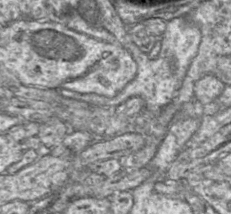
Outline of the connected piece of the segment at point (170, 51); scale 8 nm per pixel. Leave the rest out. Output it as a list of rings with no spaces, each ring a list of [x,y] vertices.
[[[177,17],[167,22],[166,30],[161,37],[161,50],[155,59],[150,59],[147,54],[132,42],[130,35],[126,37],[125,49],[129,51],[137,63],[137,73],[118,94],[113,97],[101,96],[94,93],[81,94],[68,89],[55,89],[67,98],[86,102],[90,106],[115,107],[127,99],[139,96],[145,101],[147,112],[158,112],[169,105],[179,90],[188,68],[196,56],[201,42],[199,27],[187,17]]]

